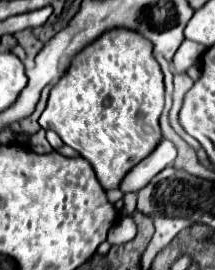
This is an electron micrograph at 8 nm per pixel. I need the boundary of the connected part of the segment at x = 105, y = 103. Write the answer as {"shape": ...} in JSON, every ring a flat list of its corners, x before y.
{"shape":[[113,28,73,56,67,72,51,88,39,124,57,132,67,146,89,160,99,184,111,190,161,142,161,112,163,72,153,56,153,44,139,32]]}

